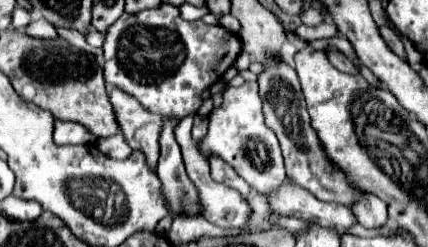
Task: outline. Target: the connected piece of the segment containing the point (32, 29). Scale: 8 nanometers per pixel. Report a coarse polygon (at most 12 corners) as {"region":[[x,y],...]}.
{"region":[[36,19],[26,27],[28,35],[40,39],[58,37],[56,27],[46,19]]}

